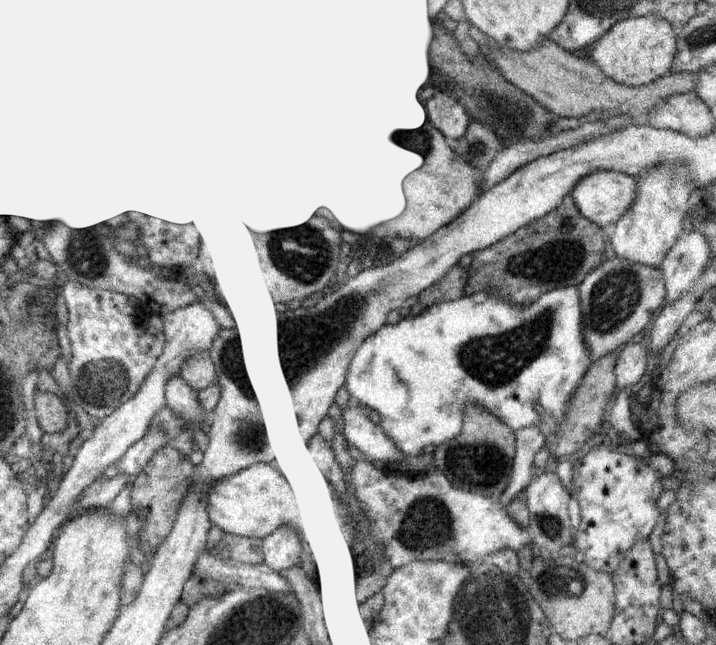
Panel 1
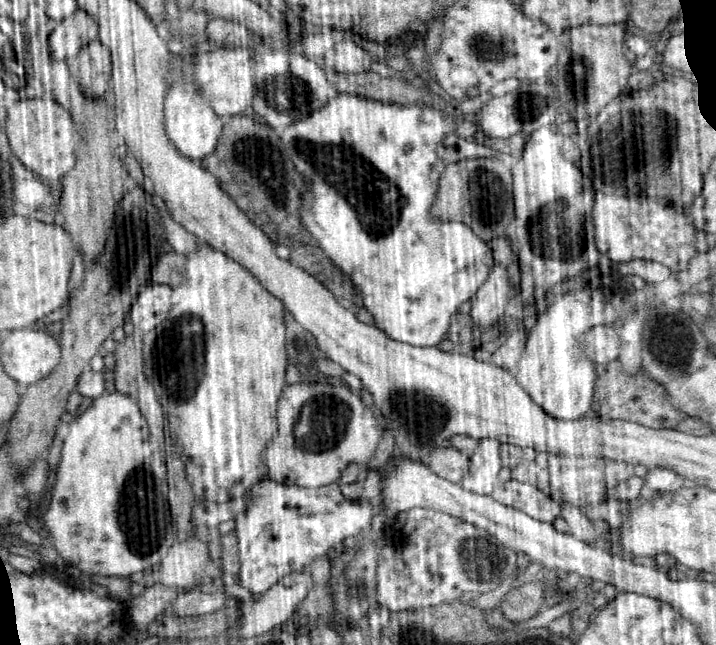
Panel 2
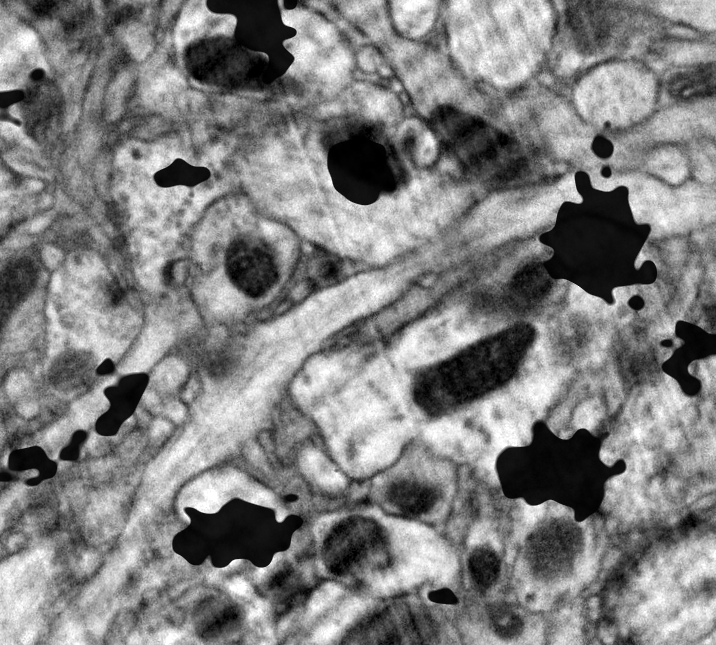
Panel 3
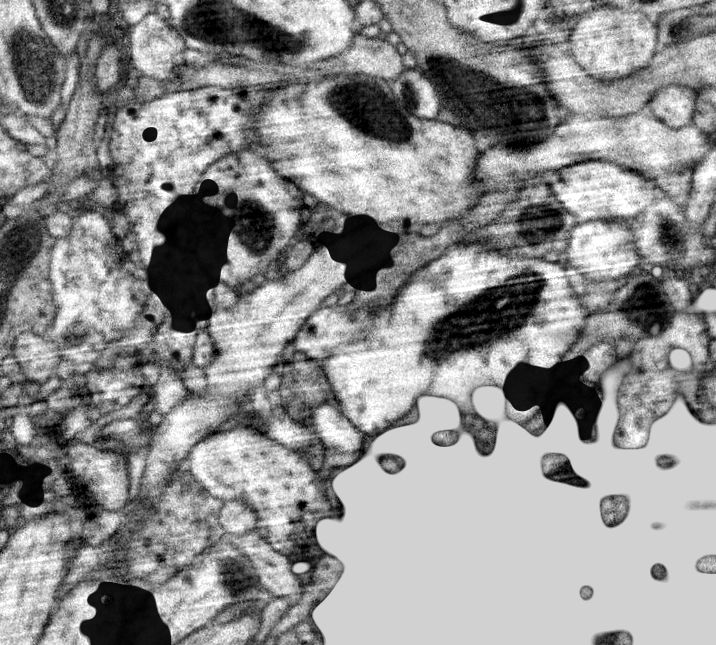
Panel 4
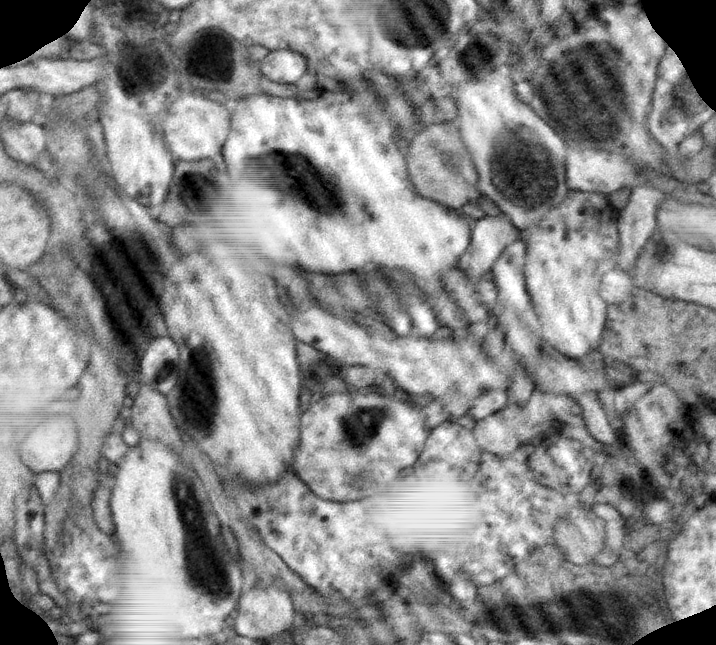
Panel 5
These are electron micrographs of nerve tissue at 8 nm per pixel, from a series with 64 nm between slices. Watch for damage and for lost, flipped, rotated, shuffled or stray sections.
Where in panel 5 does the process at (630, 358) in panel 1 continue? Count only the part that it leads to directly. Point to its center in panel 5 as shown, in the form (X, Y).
(286, 64)

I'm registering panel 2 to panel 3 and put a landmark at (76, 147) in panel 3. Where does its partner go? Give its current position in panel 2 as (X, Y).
(270, 628)

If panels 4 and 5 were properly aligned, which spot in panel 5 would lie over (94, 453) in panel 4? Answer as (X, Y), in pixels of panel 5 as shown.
(635, 438)

